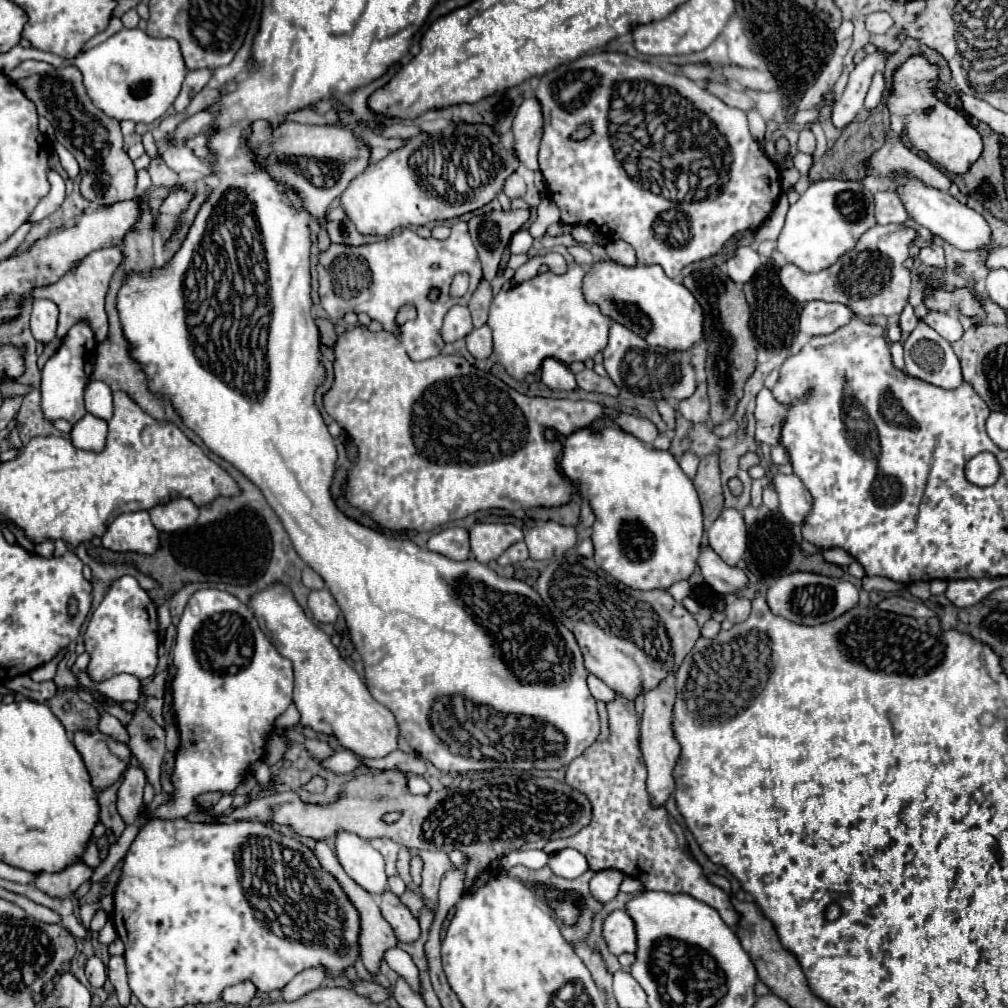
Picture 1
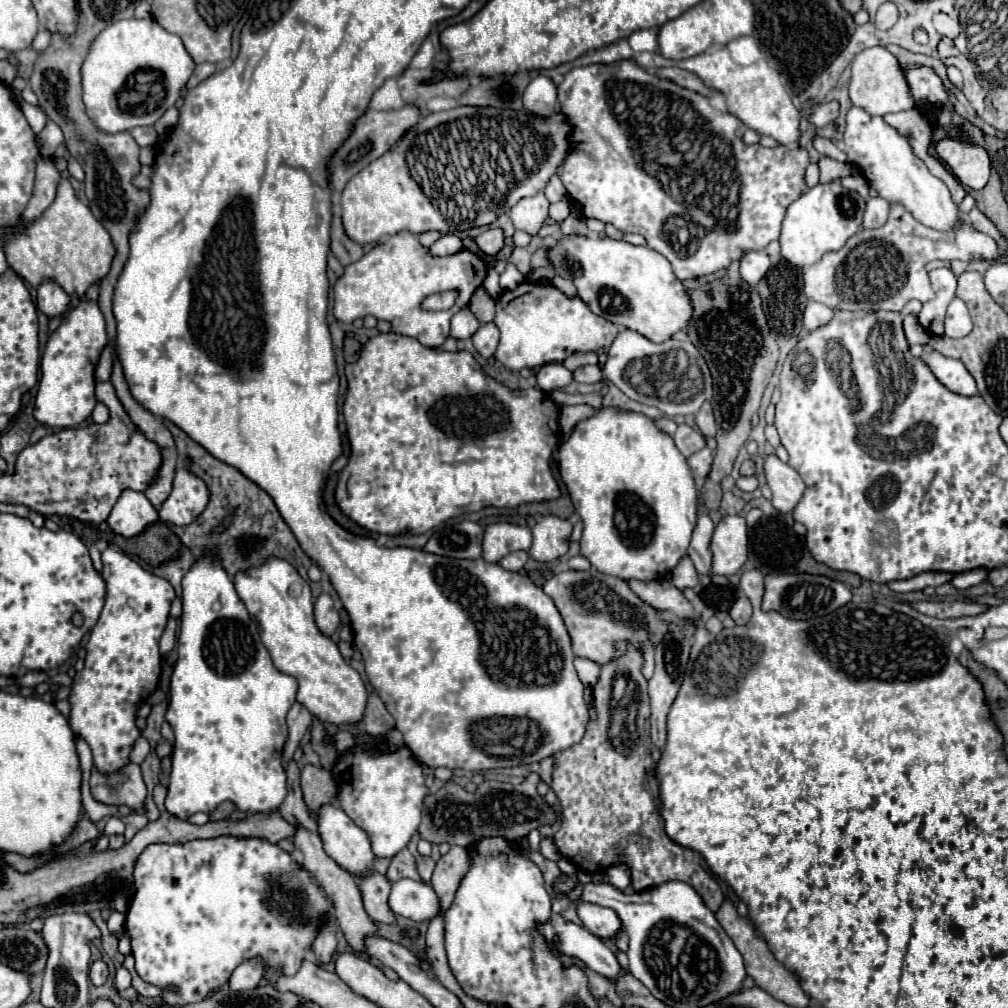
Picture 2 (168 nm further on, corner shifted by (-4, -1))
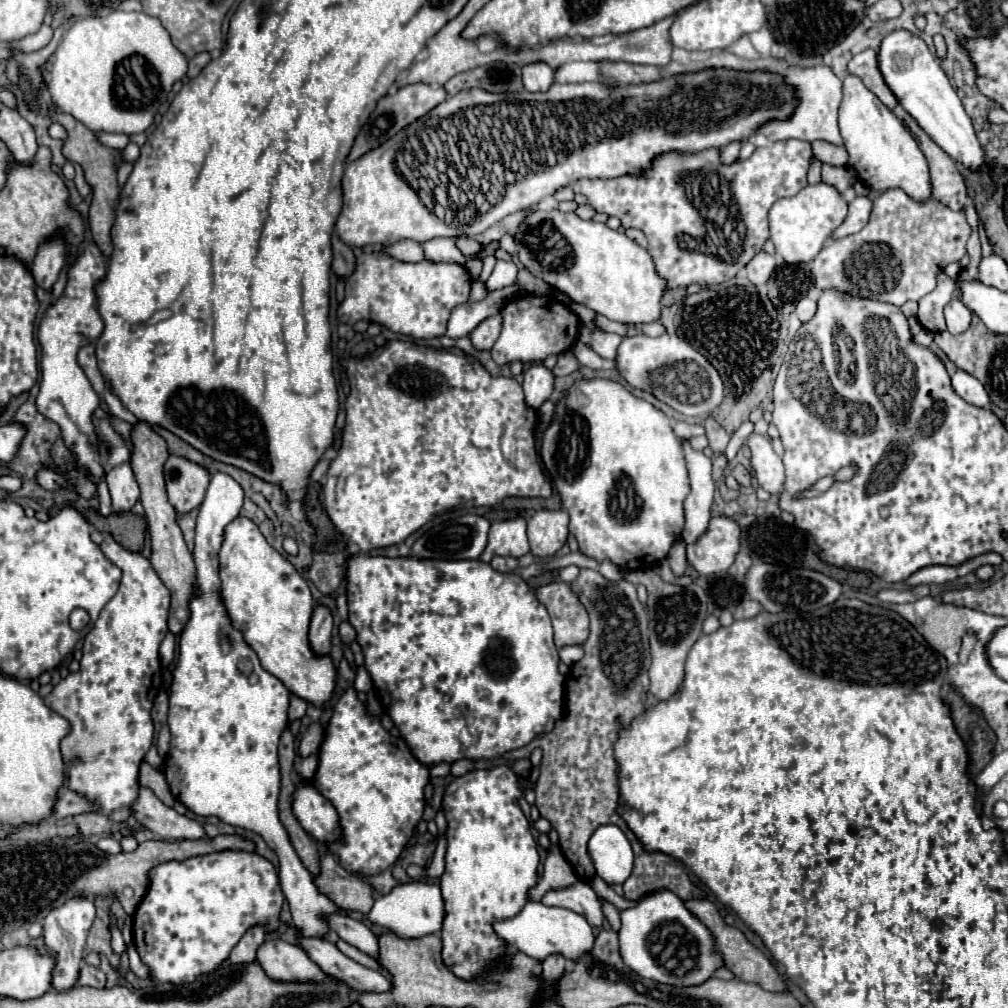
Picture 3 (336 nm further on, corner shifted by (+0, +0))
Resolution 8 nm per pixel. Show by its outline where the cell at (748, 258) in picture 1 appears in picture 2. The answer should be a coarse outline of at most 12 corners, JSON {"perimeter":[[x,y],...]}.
{"perimeter":[[750,251],[740,261],[740,275],[750,285],[770,269],[766,251]]}

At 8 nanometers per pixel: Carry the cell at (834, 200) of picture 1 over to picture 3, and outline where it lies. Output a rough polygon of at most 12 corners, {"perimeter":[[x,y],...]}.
{"perimeter":[[830,184],[770,210],[770,240],[788,264],[810,262],[848,216]]}

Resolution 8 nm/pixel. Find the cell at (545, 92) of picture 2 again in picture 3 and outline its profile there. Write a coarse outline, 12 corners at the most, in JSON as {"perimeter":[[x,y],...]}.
{"perimeter":[[542,62],[522,68],[528,92],[546,92],[554,70]]}

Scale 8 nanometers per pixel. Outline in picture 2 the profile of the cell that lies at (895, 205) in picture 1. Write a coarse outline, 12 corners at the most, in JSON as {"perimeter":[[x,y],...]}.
{"perimeter":[[882,197],[866,201],[862,229],[876,229],[886,223],[890,203]]}

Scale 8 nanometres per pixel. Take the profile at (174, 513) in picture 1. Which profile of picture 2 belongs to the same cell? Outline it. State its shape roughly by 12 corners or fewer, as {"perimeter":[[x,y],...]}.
{"perimeter":[[180,467],[158,515],[188,525],[208,505],[206,483]]}

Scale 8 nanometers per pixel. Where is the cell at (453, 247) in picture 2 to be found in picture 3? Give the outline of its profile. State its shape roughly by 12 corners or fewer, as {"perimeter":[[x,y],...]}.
{"perimeter":[[400,240],[386,252],[402,262],[420,262],[422,244]]}

